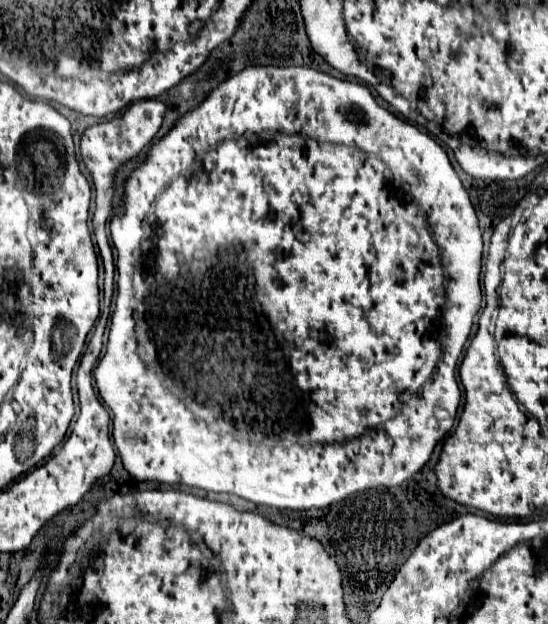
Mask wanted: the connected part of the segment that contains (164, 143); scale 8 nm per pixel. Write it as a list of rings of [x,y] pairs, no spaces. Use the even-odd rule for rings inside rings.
[[[248,66],[248,68],[244,68],[244,70],[242,70],[242,72],[236,72],[236,74],[234,74],[234,76],[228,76],[228,78],[226,78],[226,80],[224,80],[224,82],[220,82],[220,84],[218,84],[218,86],[216,86],[216,88],[214,88],[214,90],[210,90],[210,92],[208,92],[208,96],[206,96],[206,98],[204,98],[204,100],[202,100],[202,102],[200,102],[200,106],[196,106],[196,108],[194,108],[194,110],[190,110],[190,112],[186,112],[186,114],[184,114],[184,116],[180,116],[180,118],[178,118],[178,120],[176,120],[176,122],[174,122],[174,126],[172,126],[172,128],[170,128],[170,130],[168,130],[168,134],[166,134],[166,136],[164,136],[164,138],[160,138],[160,140],[156,140],[156,142],[154,142],[154,144],[152,144],[152,146],[150,146],[150,148],[148,148],[148,152],[146,152],[146,158],[144,158],[144,160],[142,160],[142,162],[140,162],[140,166],[136,166],[136,168],[134,168],[134,170],[132,170],[132,172],[130,172],[130,176],[128,176],[128,178],[126,178],[126,182],[124,182],[124,194],[122,194],[122,208],[124,208],[124,210],[122,210],[122,212],[118,212],[118,214],[114,214],[114,216],[112,216],[112,220],[110,220],[110,234],[112,234],[112,242],[114,242],[114,248],[116,248],[116,252],[118,252],[118,262],[116,262],[116,266],[118,266],[118,296],[116,296],[116,310],[114,310],[114,314],[112,314],[112,324],[110,324],[110,332],[108,332],[108,344],[106,344],[106,354],[104,354],[104,356],[102,356],[102,360],[100,360],[100,362],[98,362],[98,366],[96,366],[96,370],[94,370],[94,378],[96,378],[96,386],[98,386],[98,392],[100,392],[100,396],[102,396],[102,400],[104,400],[104,402],[106,402],[106,406],[108,406],[108,408],[110,408],[110,412],[112,412],[112,438],[114,438],[114,444],[116,444],[116,448],[118,448],[118,452],[120,452],[120,456],[122,456],[122,464],[124,464],[124,468],[126,468],[126,470],[128,470],[128,472],[130,472],[130,474],[132,474],[132,476],[134,476],[134,478],[136,478],[136,480],[152,480],[152,482],[164,482],[164,484],[186,484],[186,486],[194,486],[194,488],[202,488],[202,490],[206,490],[206,492],[228,492],[228,494],[236,494],[236,496],[240,496],[240,498],[244,498],[244,500],[250,500],[250,502],[254,502],[254,504],[262,504],[262,506],[272,506],[272,508],[280,508],[280,510],[308,510],[308,508],[324,508],[324,506],[330,506],[330,504],[332,504],[332,502],[340,502],[340,500],[344,500],[344,498],[348,498],[348,496],[350,496],[350,494],[356,494],[356,492],[364,492],[364,490],[372,490],[372,488],[378,488],[378,486],[384,486],[384,488],[392,488],[392,486],[400,486],[400,484],[402,484],[402,482],[406,482],[406,480],[410,480],[410,478],[412,478],[412,476],[414,476],[414,474],[416,474],[416,472],[420,472],[420,470],[422,470],[422,466],[424,466],[424,464],[426,464],[426,462],[428,462],[428,460],[430,460],[430,456],[432,456],[432,452],[434,452],[434,448],[436,448],[436,446],[438,446],[438,442],[440,442],[440,440],[442,440],[442,438],[444,438],[444,436],[446,436],[446,434],[448,434],[448,432],[450,432],[450,430],[452,430],[452,426],[454,426],[454,420],[456,420],[456,412],[458,412],[458,404],[460,404],[460,388],[458,388],[458,382],[456,382],[456,376],[454,376],[454,374],[456,374],[456,362],[458,362],[458,359],[459,359],[459,356],[460,356],[460,352],[462,352],[462,351],[463,351],[463,347],[464,347],[464,345],[465,345],[465,343],[466,343],[466,338],[468,338],[468,337],[469,337],[469,336],[470,336],[470,334],[471,334],[471,331],[472,331],[472,328],[473,328],[473,324],[474,324],[474,323],[475,323],[475,322],[474,322],[474,321],[475,321],[475,318],[476,318],[476,317],[474,317],[474,316],[476,316],[476,314],[477,314],[477,313],[478,313],[478,312],[479,312],[479,310],[480,310],[480,308],[481,308],[481,303],[482,303],[482,291],[481,291],[481,285],[480,285],[480,277],[481,277],[481,276],[480,276],[480,275],[481,275],[481,259],[482,259],[482,230],[480,230],[480,226],[478,226],[478,218],[476,218],[476,212],[474,212],[474,206],[472,206],[472,202],[470,202],[470,196],[468,196],[468,192],[466,192],[466,188],[464,188],[464,186],[462,186],[462,182],[460,182],[460,178],[458,178],[458,174],[456,174],[456,170],[454,170],[454,168],[452,168],[452,164],[450,164],[450,160],[448,160],[448,154],[446,154],[446,150],[444,150],[444,148],[442,148],[442,146],[440,146],[440,144],[438,144],[438,142],[436,142],[436,140],[435,140],[435,139],[434,139],[434,138],[433,138],[433,137],[432,137],[432,136],[431,136],[431,135],[429,135],[429,134],[428,134],[428,133],[426,133],[426,132],[425,132],[425,131],[423,131],[423,130],[418,130],[418,128],[416,128],[416,126],[414,126],[414,124],[408,124],[408,122],[404,122],[404,120],[400,120],[400,118],[396,118],[396,116],[394,116],[394,114],[392,114],[392,112],[390,112],[390,110],[386,110],[386,108],[384,108],[384,106],[380,106],[380,104],[378,104],[378,102],[376,102],[376,98],[374,98],[374,96],[372,96],[372,92],[370,92],[370,90],[368,90],[368,88],[366,88],[366,86],[364,86],[364,84],[358,84],[358,82],[350,82],[350,80],[340,80],[340,78],[334,78],[334,76],[330,76],[330,74],[324,74],[324,72],[318,72],[318,70],[314,70],[314,68],[308,68],[308,66]],[[248,130],[256,130],[256,132],[260,132],[260,130],[264,130],[264,134],[244,134],[244,132],[248,132]],[[202,154],[204,154],[204,156],[208,156],[208,160],[212,160],[212,170],[206,170],[206,180],[202,180],[202,178],[200,178],[200,170],[198,170],[198,172],[192,172],[192,168],[194,168],[194,166],[198,166],[198,164],[194,164],[194,160],[200,160],[200,158],[198,158],[198,156],[202,156]],[[134,254],[140,254],[140,262],[136,262],[136,272],[134,272],[134,274],[132,274],[132,270],[134,270]],[[178,314],[194,314],[194,324],[192,324],[192,328],[194,328],[194,330],[192,330],[192,352],[190,352],[190,336],[182,336],[182,328],[178,328]],[[198,352],[208,352],[208,364],[206,364],[206,360],[202,360],[202,358],[204,358],[204,356],[200,356],[200,354],[198,354]],[[192,364],[194,364],[194,370],[198,370],[198,384],[196,384],[196,386],[200,386],[200,388],[194,388],[194,386],[192,386]]]

